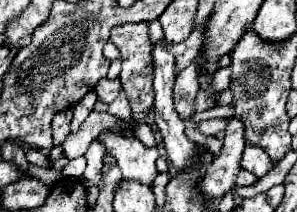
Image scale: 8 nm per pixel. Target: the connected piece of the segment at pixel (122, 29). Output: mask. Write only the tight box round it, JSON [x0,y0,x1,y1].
[110,23,154,113]

